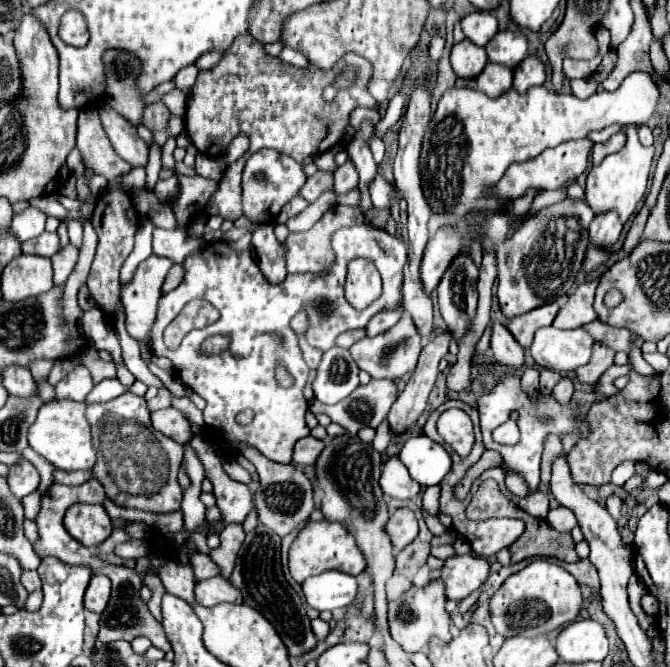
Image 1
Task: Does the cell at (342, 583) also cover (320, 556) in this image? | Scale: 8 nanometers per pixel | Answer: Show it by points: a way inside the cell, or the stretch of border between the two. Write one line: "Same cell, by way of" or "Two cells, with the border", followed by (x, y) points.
Two cells, with the border (301, 585), (310, 576), (320, 575), (325, 571), (340, 571), (356, 577)

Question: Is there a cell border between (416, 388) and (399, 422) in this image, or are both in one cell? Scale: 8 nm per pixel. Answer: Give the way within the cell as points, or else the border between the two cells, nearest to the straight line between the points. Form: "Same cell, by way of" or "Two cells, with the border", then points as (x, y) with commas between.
Same cell, by way of (402, 418)

